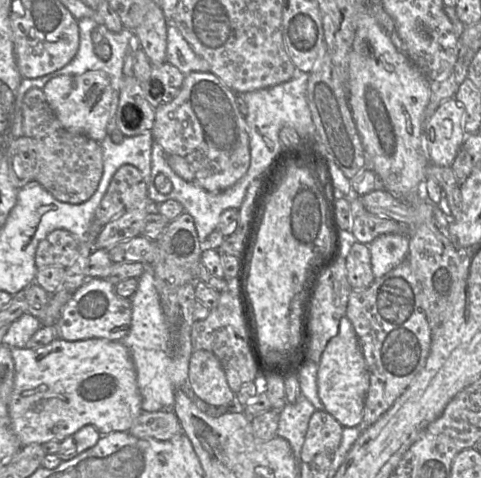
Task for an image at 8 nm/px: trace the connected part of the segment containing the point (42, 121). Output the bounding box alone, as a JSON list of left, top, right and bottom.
[22,88,103,204]

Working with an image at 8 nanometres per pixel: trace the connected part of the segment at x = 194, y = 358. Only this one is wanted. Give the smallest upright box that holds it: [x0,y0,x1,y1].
[188,350,242,412]

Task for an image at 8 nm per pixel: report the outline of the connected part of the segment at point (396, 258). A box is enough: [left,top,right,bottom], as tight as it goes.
[367,233,409,278]

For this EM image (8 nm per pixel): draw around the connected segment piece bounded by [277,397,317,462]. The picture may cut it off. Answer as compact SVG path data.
M305 397L294 404L286 404L279 411L277 436L288 441L298 462L309 421L315 411L315 407Z

